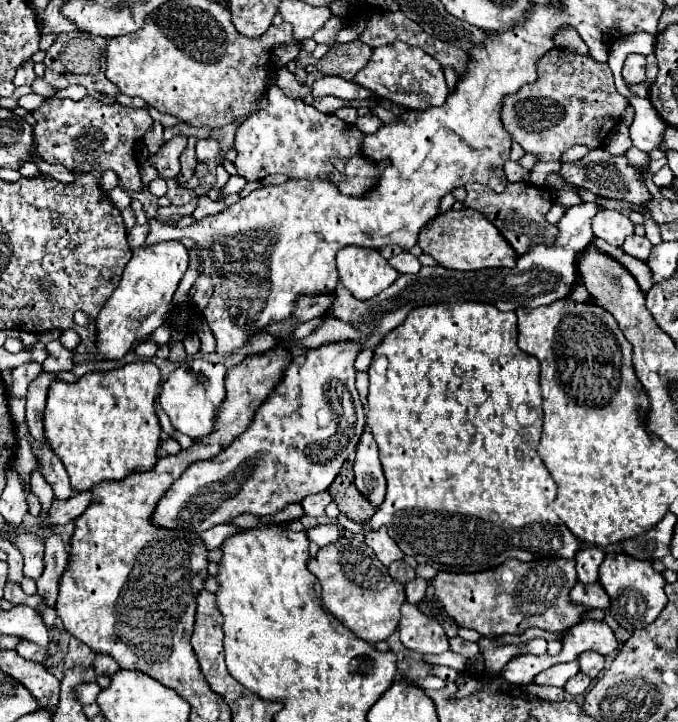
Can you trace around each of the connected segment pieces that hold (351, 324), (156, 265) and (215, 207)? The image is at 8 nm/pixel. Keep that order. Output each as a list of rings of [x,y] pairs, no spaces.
[[[584,202],[568,208],[562,220],[558,222],[556,242],[548,246],[532,246],[528,254],[518,256],[516,266],[512,270],[488,268],[476,272],[458,272],[442,266],[422,266],[418,274],[398,276],[390,288],[364,302],[356,300],[342,284],[338,284],[334,290],[334,302],[328,308],[324,322],[318,328],[314,328],[310,336],[298,340],[296,344],[302,350],[312,350],[330,342],[356,340],[362,344],[362,350],[374,350],[388,332],[392,332],[396,326],[400,326],[400,322],[404,322],[404,318],[412,308],[426,306],[426,304],[440,304],[440,302],[454,304],[458,300],[474,300],[474,302],[492,304],[498,310],[516,310],[520,306],[536,308],[536,306],[552,304],[568,296],[572,290],[576,278],[574,260],[590,244],[594,236],[590,228],[590,220],[598,210],[600,210],[598,204],[592,202]]]
[[[176,240],[136,248],[124,268],[120,284],[96,318],[96,354],[90,360],[120,360],[138,338],[152,334],[160,324],[164,324],[164,314],[172,308],[172,296],[186,268],[188,250]]]
[[[207,193],[201,194],[199,196],[199,202],[197,208],[193,212],[192,216],[197,220],[202,218],[220,213],[224,208],[231,206],[240,200],[238,193],[232,194],[223,200],[212,201],[208,198]]]

